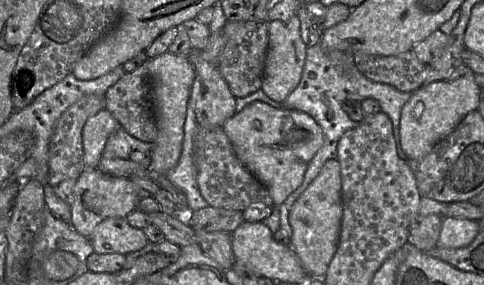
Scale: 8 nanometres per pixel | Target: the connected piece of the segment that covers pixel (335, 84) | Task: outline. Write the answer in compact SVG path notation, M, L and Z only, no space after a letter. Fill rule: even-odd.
M319 41L316 45L307 47L301 80L298 86L283 102L278 103L270 99L261 89L246 97L237 97L235 99L236 113L241 112L247 105L255 101L260 101L278 109L286 108L305 112L310 115L322 129L323 145L309 162L302 184L279 206L280 229L284 231L288 237L292 237L292 228L289 223L289 213L292 205L316 178L325 162L331 159L337 159L339 140L345 132L357 125L357 122L352 121L348 117L348 113L344 111L342 107L344 101L363 101L368 98L377 100L380 104L380 111L387 114L392 121L397 153L402 160L407 161L407 156L402 150L400 143L399 125L402 108L406 102L408 102L411 95L411 92L402 92L391 85L367 79L356 67L353 54L343 51L327 51L322 47Z

